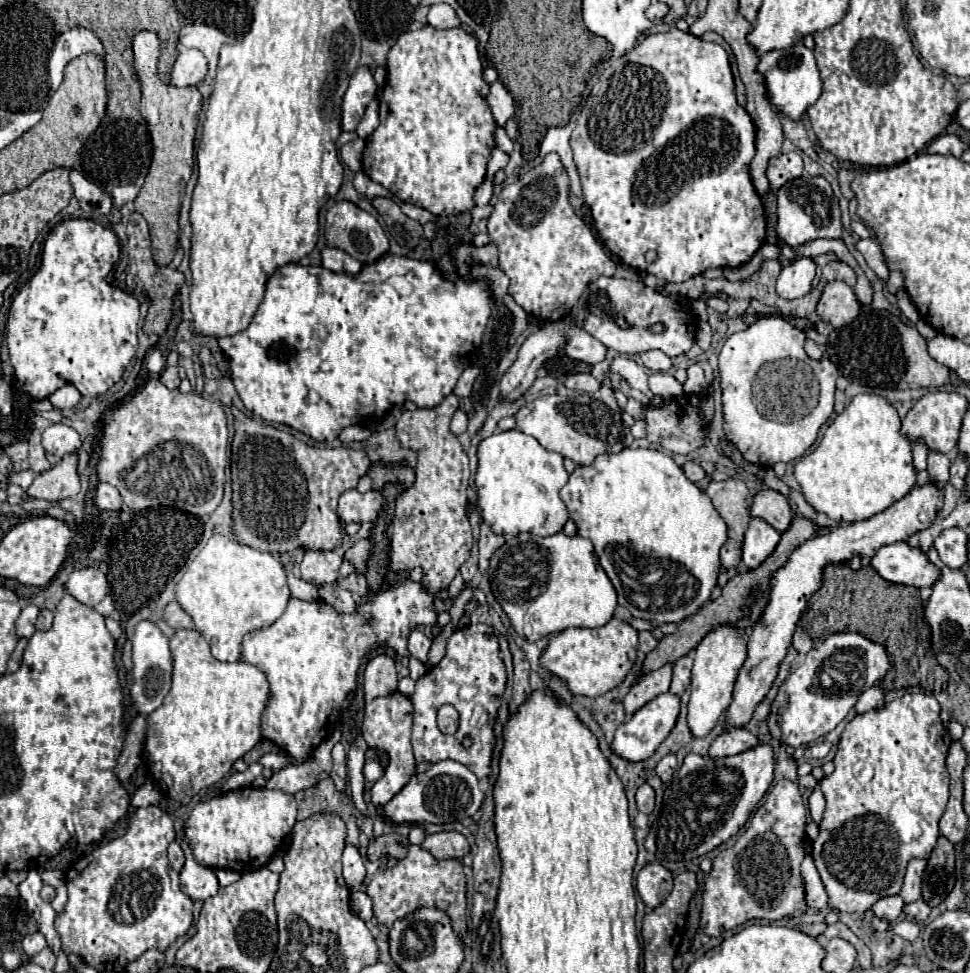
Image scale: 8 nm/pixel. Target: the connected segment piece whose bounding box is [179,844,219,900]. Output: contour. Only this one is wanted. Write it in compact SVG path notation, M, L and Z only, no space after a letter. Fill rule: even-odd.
M187 844L183 848L185 848L185 866L179 874L181 876L181 890L193 900L207 900L207 898L215 896L219 890L219 884L217 884L213 870L207 866L201 866L195 860L193 850Z

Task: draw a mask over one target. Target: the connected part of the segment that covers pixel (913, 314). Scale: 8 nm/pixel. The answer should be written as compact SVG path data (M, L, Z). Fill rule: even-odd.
M901 290L899 294L897 294L897 304L899 304L899 308L901 308L901 312L913 322L913 324L917 324L921 318L919 318L919 312L917 312L917 308L913 306L913 302L911 302L911 298L907 296L907 292L905 290Z

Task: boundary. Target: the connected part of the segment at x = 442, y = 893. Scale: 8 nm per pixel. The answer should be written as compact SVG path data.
M407 846L407 856L393 868L379 870L367 884L367 896L373 900L373 912L379 924L391 928L391 924L417 908L439 908L447 912L453 922L453 930L463 936L467 930L467 900L465 900L465 874L461 860L437 860L421 846Z

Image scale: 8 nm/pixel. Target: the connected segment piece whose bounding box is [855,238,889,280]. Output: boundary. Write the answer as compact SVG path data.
M867 238L867 240L859 240L855 248L865 256L869 268L873 268L873 272L877 274L877 278L887 280L887 276L889 276L889 268L887 268L885 262L883 262L883 254L881 254L881 246L879 246L879 242Z

